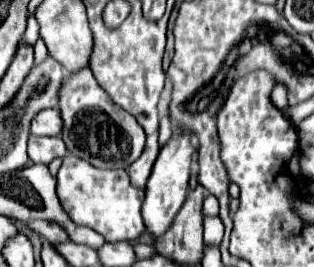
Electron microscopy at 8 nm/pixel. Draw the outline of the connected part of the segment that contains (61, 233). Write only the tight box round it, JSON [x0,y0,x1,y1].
[29,219,69,243]

